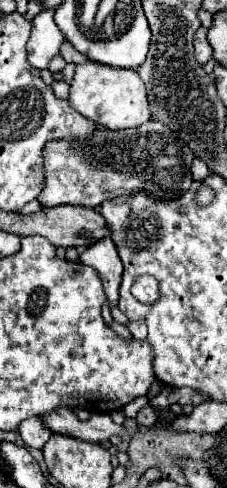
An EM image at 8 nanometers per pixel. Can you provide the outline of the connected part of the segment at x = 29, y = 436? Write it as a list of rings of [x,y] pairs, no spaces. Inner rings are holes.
[[[29,417],[25,421],[21,421],[19,425],[19,435],[21,439],[29,445],[29,447],[35,447],[35,449],[41,449],[45,445],[45,441],[51,437],[51,431],[49,427],[43,423],[41,417]]]

